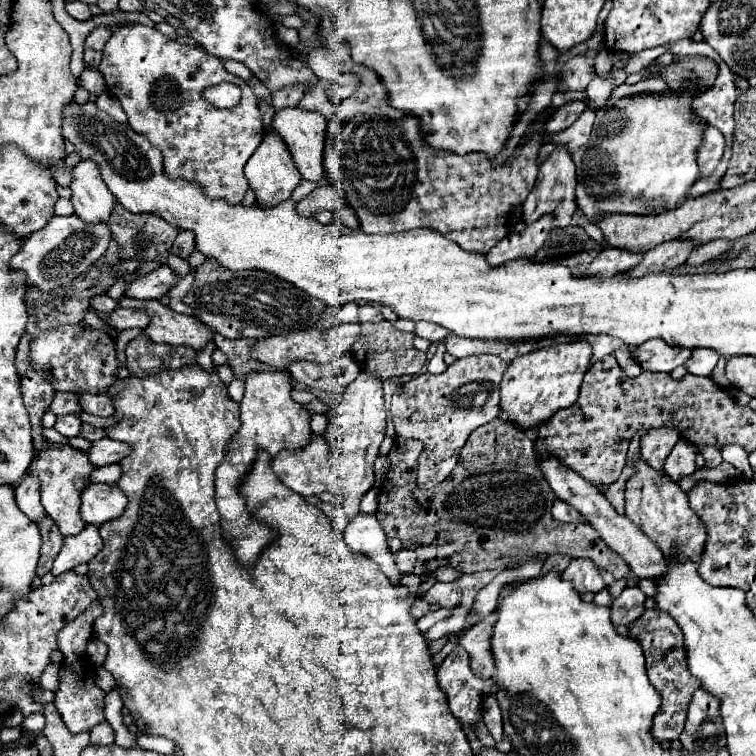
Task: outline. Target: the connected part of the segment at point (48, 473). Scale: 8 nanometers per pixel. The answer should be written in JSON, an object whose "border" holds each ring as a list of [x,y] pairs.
{"border":[[[47,442],[43,450],[35,452],[35,458],[27,470],[27,476],[37,476],[41,480],[41,504],[47,510],[49,518],[59,526],[59,532],[63,536],[79,534],[85,528],[85,522],[79,516],[79,504],[81,504],[81,492],[89,484],[89,474],[93,472],[93,466],[85,452],[79,452],[71,448],[69,444],[51,444]]]}

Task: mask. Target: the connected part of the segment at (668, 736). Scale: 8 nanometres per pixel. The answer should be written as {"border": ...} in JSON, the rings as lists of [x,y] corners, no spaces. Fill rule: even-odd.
{"border":[[[645,610],[643,616],[639,616],[631,626],[629,626],[629,638],[637,640],[643,648],[645,654],[645,668],[651,684],[657,688],[661,694],[661,708],[653,716],[653,726],[651,726],[651,736],[657,742],[671,742],[679,738],[683,732],[683,724],[687,718],[687,704],[693,696],[693,692],[699,688],[699,680],[687,670],[685,664],[685,646],[683,646],[683,632],[671,620],[669,614],[659,612],[659,610]]]}

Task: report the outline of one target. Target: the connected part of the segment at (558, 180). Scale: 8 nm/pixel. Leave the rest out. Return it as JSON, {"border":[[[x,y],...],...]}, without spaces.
{"border":[[[555,146],[553,152],[541,162],[537,182],[531,188],[527,200],[523,202],[523,218],[527,224],[533,224],[543,214],[555,216],[555,228],[565,228],[571,224],[571,216],[577,210],[575,204],[575,164],[571,160],[571,152],[565,146]]]}

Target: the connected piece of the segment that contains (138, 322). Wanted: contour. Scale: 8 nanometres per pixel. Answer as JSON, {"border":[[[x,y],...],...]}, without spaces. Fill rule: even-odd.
{"border":[[[117,308],[107,316],[107,322],[115,330],[125,330],[125,328],[145,328],[149,324],[149,318],[145,312],[129,310],[129,308]]]}

